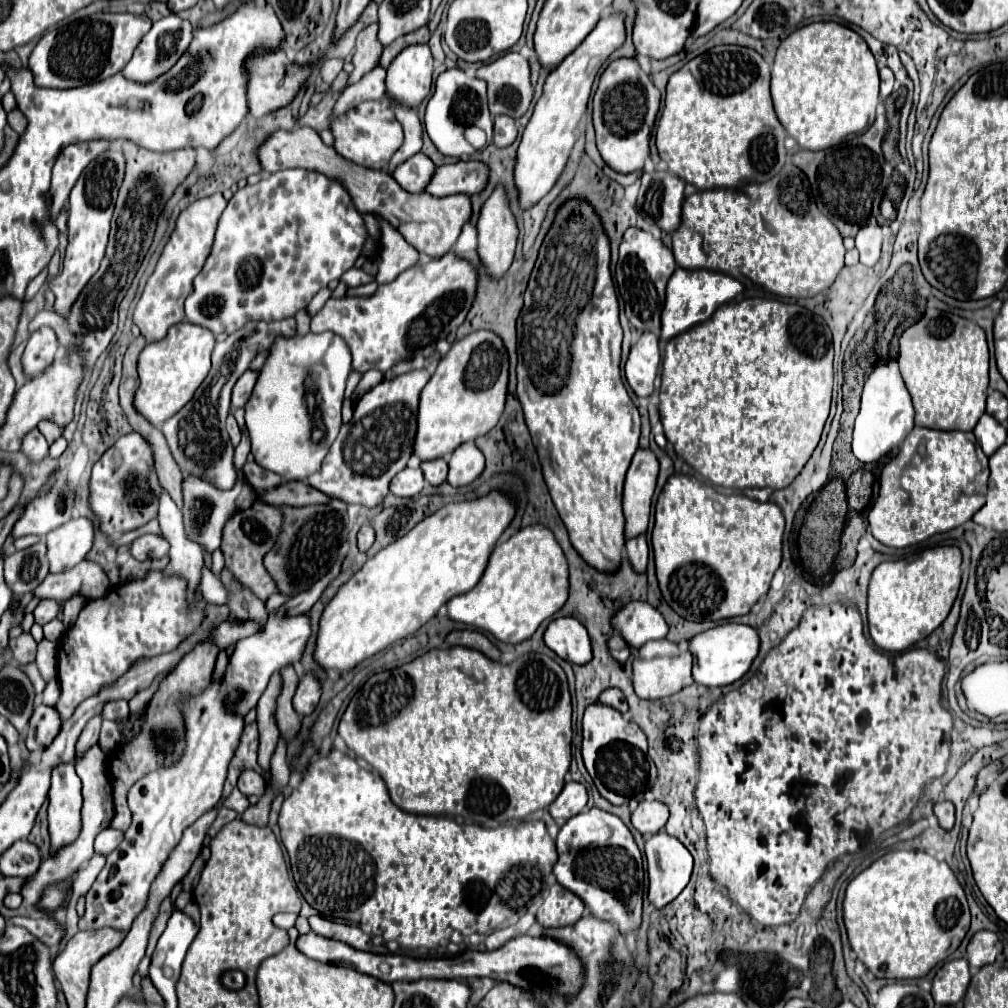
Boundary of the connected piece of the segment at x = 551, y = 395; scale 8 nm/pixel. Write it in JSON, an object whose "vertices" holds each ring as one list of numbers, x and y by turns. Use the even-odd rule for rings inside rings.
{"vertices":[[569,200,559,208,543,240,525,292,525,306,517,320,517,396,539,452,545,482,569,532,569,540,591,568,605,574,613,574,613,570,617,572,621,566,625,548,625,518,621,508,623,480,639,446,641,430,639,411,625,390,619,368,622,339,619,304,609,272,609,240,603,234,595,210,585,206,585,202]]}

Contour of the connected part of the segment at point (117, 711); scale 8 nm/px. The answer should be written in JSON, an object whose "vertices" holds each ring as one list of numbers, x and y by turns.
{"vertices":[[125,700,107,702,105,708,103,708,103,718,105,720,125,720,125,718,129,718,129,704]]}

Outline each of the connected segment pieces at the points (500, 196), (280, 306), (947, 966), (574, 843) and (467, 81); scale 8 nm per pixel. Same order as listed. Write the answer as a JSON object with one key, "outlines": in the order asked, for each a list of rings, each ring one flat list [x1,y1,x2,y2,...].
{"outlines":[[[497,184,493,194,487,198,487,202,483,204,481,212,479,212,479,222,477,222,477,230,479,230,479,256,481,262,489,268,491,276,501,276,507,272,507,268,513,262,513,254,515,254,515,244,517,244,517,236,519,236,519,228,517,228,517,220,509,208,509,200,507,200,507,192,503,184]],[[279,170,255,186,239,188,219,218,213,250,185,300,187,320,213,334,231,334,251,320,283,320,303,310,331,280,339,280,359,258,367,228,341,182,315,170]],[[949,960,945,962,933,978,933,998,937,1006,947,1006,963,1000,969,988,969,964,967,960]],[[599,808,585,810,561,826,555,842,559,860,553,874,557,882,577,894,593,916,615,922,623,934,637,930,641,924,643,864,641,852,621,818]],[[451,68,437,76,435,92,427,102,427,110,425,110,425,130,441,154,463,158,477,152,465,140,463,132,467,126,479,126,481,130,487,132,487,136,491,136,493,118,487,108,487,86,483,80,467,76,461,68]]]}

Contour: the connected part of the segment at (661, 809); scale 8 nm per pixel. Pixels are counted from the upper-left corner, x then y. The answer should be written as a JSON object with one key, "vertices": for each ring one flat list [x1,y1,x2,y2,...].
{"vertices":[[641,800,637,810,631,814,631,824,645,836,645,834,657,834,663,830,669,816,669,808,663,802,647,802]]}

